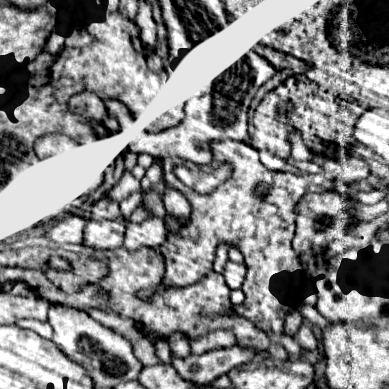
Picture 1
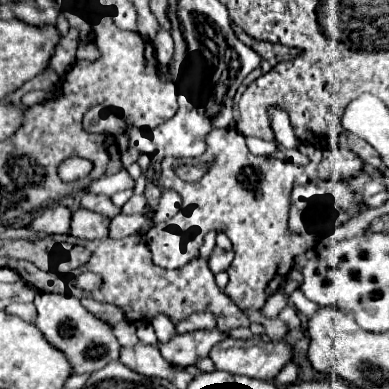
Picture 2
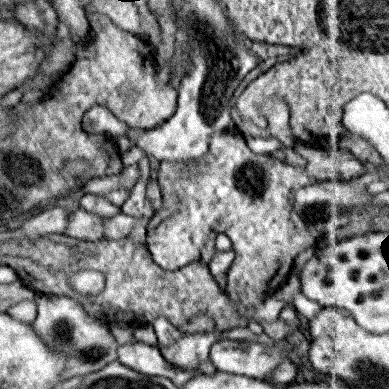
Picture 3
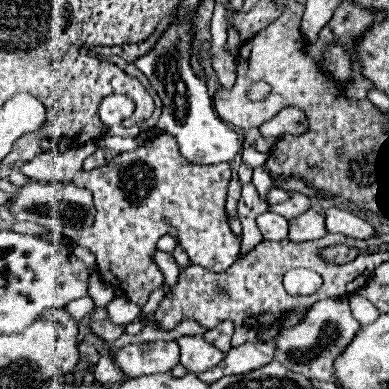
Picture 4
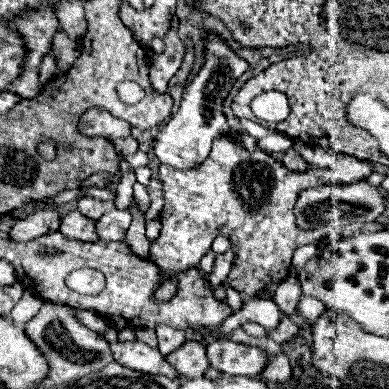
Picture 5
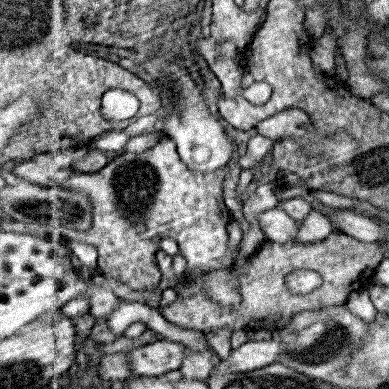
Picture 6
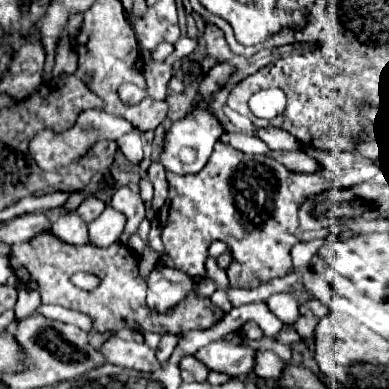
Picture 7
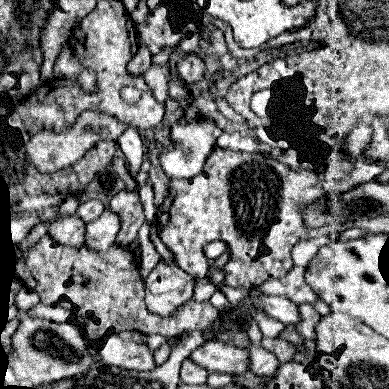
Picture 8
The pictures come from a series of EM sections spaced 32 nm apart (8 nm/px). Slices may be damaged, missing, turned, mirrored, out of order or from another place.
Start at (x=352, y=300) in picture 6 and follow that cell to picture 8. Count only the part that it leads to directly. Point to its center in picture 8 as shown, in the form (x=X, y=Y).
(x=27, y=299)

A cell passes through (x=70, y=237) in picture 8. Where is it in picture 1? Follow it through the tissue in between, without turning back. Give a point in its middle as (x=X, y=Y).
(x=99, y=234)

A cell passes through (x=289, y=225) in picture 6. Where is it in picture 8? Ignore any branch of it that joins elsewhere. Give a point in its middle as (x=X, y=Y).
(x=101, y=234)

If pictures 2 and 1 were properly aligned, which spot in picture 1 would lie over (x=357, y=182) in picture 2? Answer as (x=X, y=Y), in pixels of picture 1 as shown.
(x=364, y=190)

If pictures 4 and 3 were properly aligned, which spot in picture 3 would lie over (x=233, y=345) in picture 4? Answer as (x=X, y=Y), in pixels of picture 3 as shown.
(x=155, y=345)

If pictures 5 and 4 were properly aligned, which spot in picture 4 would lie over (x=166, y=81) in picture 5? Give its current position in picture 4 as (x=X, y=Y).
(x=222, y=81)

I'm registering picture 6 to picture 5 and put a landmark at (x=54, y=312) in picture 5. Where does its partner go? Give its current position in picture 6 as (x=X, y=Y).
(x=334, y=312)

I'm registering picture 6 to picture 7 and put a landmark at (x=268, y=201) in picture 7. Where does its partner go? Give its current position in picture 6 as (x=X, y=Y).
(x=120, y=201)

